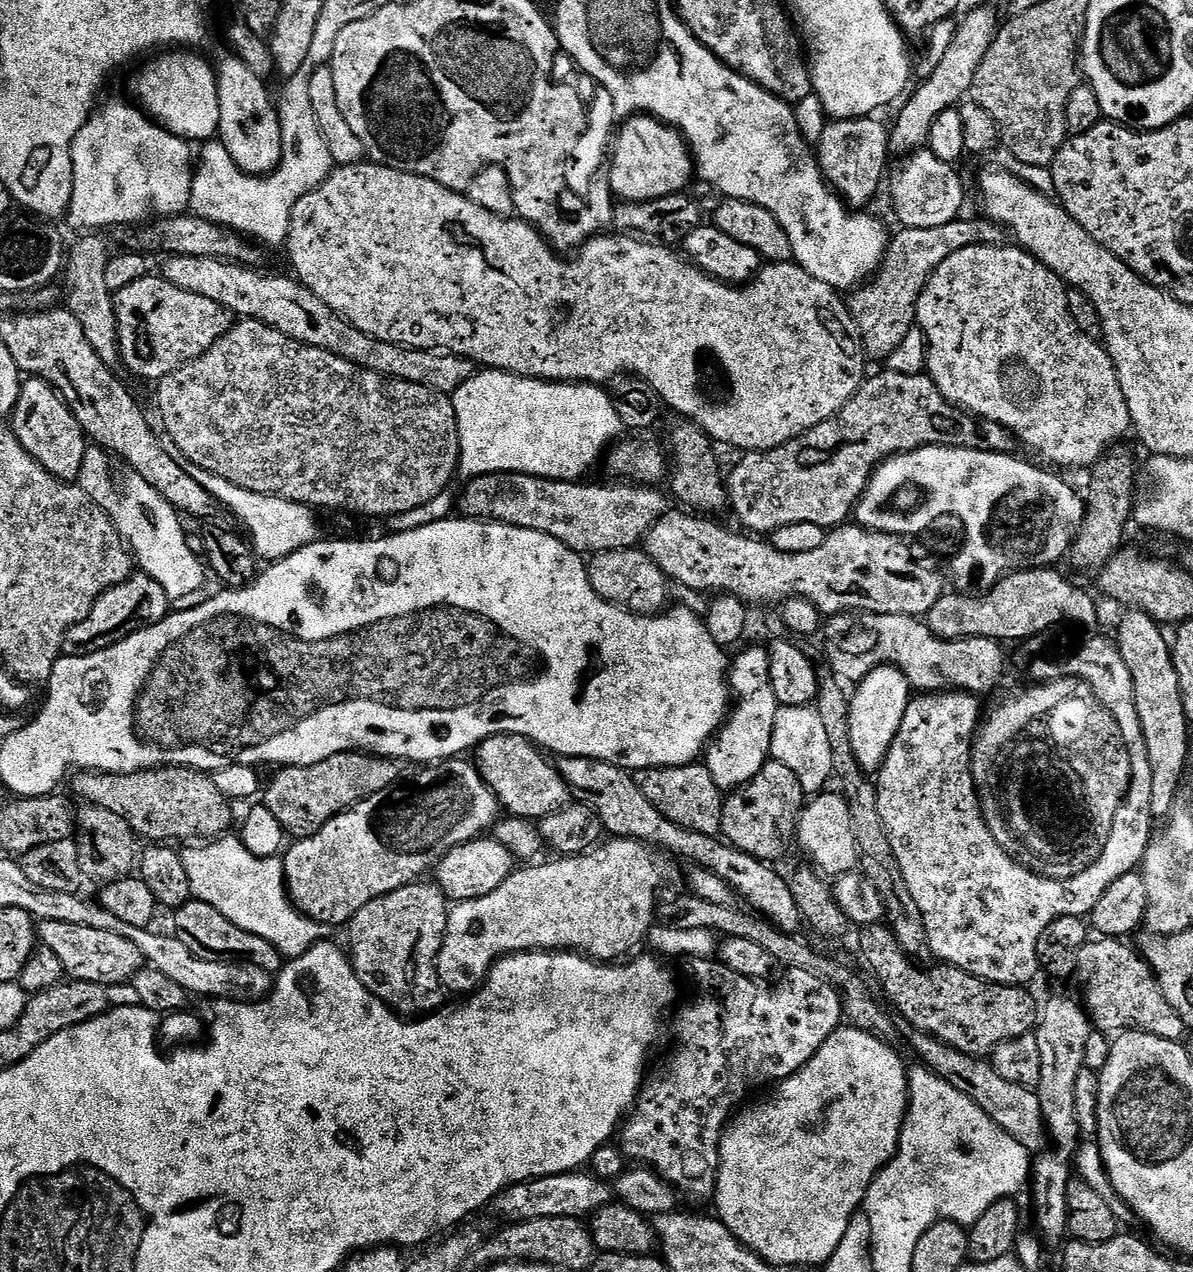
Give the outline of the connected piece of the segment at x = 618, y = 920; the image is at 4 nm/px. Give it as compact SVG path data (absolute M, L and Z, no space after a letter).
M623 838L609 841L609 844L601 843L583 854L568 854L549 864L521 867L524 869L521 872L520 869L513 871L508 880L498 886L498 890L482 898L459 901L448 913L448 929L436 959L436 972L441 985L449 993L471 994L488 979L493 964L501 956L514 952L567 950L601 962L614 962L627 957L627 952L639 940L641 943L654 925L654 917L658 912L658 893L661 891L660 876L652 861L653 853L640 841Z

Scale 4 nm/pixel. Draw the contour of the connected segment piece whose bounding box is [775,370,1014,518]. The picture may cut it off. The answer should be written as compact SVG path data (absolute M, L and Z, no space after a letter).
M891 370L883 371L873 380L871 377L835 418L809 428L779 449L778 455L784 461L777 463L775 467L780 473L794 470L820 472L820 500L816 512L821 518L846 515L865 495L873 469L894 456L914 452L917 448L926 448L930 444L950 448L981 448L984 452L1008 452L1011 444L1014 444L1012 433L1006 431L1002 425L979 420L963 408L947 403L928 374L911 376Z

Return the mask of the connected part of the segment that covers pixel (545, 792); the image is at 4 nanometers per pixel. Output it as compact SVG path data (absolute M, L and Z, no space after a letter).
M491 736L477 744L474 749L474 767L480 773L488 791L504 808L508 808L507 815L518 820L531 820L539 822L545 820L550 814L561 812L563 808L573 803L574 793L567 782L563 780L558 771L557 765L547 760L549 757L532 741L524 736Z

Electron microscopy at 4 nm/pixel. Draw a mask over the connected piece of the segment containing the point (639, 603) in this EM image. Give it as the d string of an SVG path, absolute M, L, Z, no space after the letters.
M634 547L598 552L587 561L587 566L594 590L608 603L626 612L635 612L637 616L655 616L665 611L669 603L670 581L664 571L648 557L647 551Z

